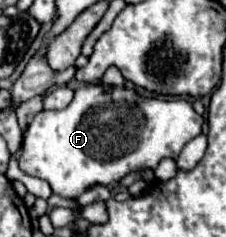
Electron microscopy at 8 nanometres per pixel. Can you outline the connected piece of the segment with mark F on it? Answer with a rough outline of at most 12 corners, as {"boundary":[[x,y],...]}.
{"boundary":[[83,84],[23,132],[61,198],[177,160],[190,96]]}

